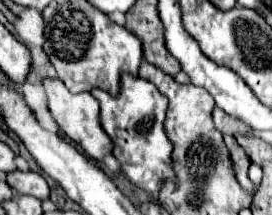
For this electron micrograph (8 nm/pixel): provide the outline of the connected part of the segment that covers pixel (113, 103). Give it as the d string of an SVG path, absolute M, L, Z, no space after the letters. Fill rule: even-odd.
M127 78L121 82L119 96L111 96L105 90L95 88L91 92L101 106L101 126L113 142L113 156L121 164L125 178L155 198L161 190L161 182L173 180L171 142L165 136L163 120L167 110L167 98L147 80Z

